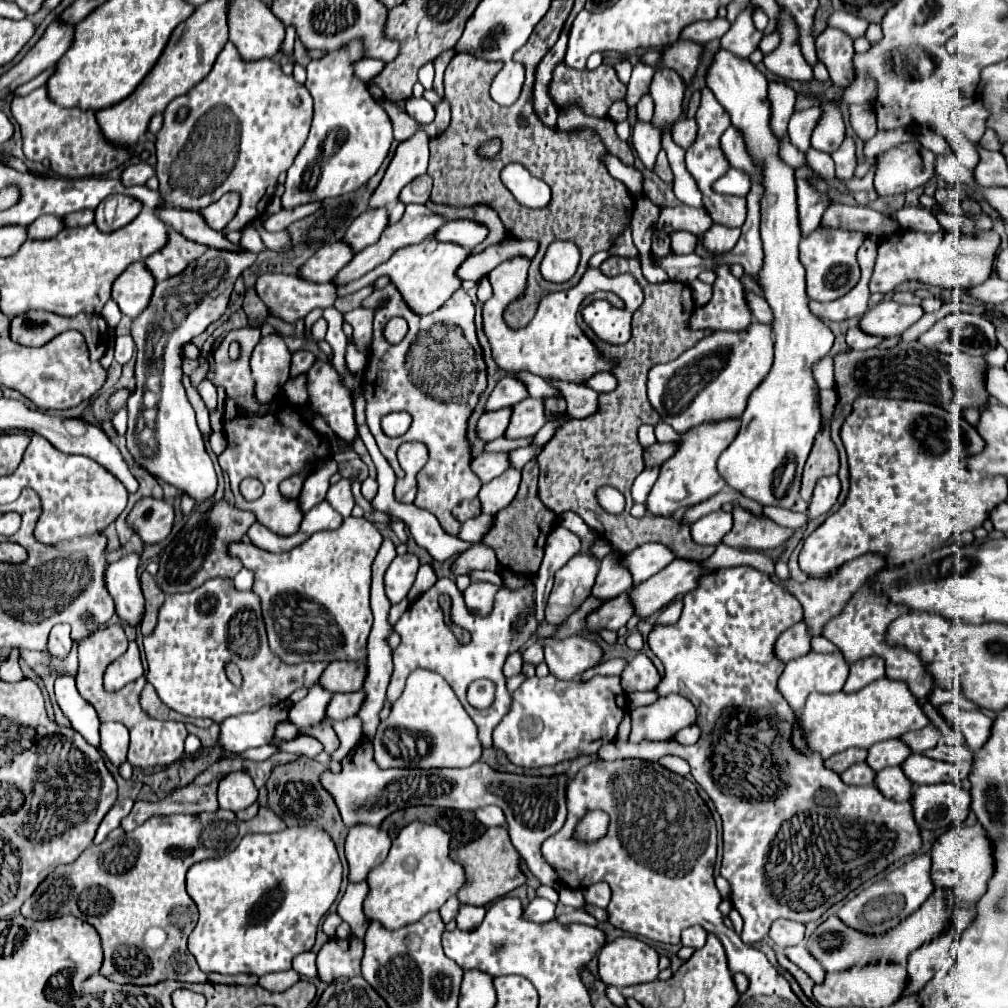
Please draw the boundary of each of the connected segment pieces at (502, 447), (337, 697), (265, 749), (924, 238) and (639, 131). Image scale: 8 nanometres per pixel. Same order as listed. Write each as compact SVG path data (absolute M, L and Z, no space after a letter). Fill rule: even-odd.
M498 438L494 442L488 442L484 446L484 452L510 452L518 446L528 446L530 444L530 438L526 440L508 440L508 438Z
M362 692L334 694L326 706L326 716L330 720L346 720L358 712L362 704Z
M260 746L260 748L250 748L250 750L244 750L242 754L240 754L240 758L242 760L254 760L254 762L258 762L258 760L266 760L266 758L270 758L272 754L276 754L278 750L276 750L276 746Z
M900 230L884 238L878 246L876 270L870 280L872 292L892 292L904 280L920 280L932 286L942 286L942 289L974 288L986 282L992 274L992 266L996 260L996 252L1000 246L1000 236L992 230L992 240L976 240L972 236L940 232L926 234L916 230Z
M636 120L632 126L632 148L638 154L638 158L644 162L646 168L652 170L656 162L656 154L660 152L660 132L652 126L652 122Z

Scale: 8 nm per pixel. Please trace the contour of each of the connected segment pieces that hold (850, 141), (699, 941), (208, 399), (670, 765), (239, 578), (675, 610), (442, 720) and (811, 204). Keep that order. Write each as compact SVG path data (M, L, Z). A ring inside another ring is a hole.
M847 136L838 151L831 154L835 163L836 175L840 179L851 179L858 164L855 152L855 141L852 137Z
M690 926L682 932L682 946L690 948L702 948L704 946L704 928L702 926Z
M208 380L198 384L198 394L202 396L208 410L216 410L216 388Z
M662 756L660 760L658 760L662 766L666 766L668 770L672 770L672 772L676 772L676 774L688 774L690 770L688 770L688 764L682 760L682 758L678 758L678 756Z
M242 568L242 570L232 578L232 582L234 582L236 590L248 590L248 588L252 586L252 574L250 574L250 570Z
M678 598L676 602L670 602L670 606L666 606L666 610L662 610L662 614L658 616L658 624L674 624L682 614L682 600Z
M414 670L408 676L402 696L392 704L390 716L380 722L374 736L374 760L380 768L466 768L474 764L480 754L482 746L478 742L478 730L472 718L462 708L450 684L440 674L430 670ZM402 728L408 732L422 732L430 738L430 750L424 758L416 760L416 752L394 752L394 744L398 746L396 736L402 734Z
M798 180L798 222L802 238L806 238L810 232L818 228L818 222L822 218L822 210L830 204L828 196L818 194L806 180Z

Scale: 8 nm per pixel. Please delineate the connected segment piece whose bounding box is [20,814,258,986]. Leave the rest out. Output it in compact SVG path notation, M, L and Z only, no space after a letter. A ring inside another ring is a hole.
M152 816L136 830L86 848L72 864L58 866L22 904L20 912L30 920L70 914L92 924L104 952L100 974L116 984L148 986L164 980L208 982L208 978L220 984L256 984L258 978L252 974L206 976L186 948L188 934L198 920L196 904L186 894L186 870L196 862L214 858L214 852L204 846L202 836L204 824L200 816ZM148 926L162 926L166 930L168 940L162 948L144 950L142 932Z

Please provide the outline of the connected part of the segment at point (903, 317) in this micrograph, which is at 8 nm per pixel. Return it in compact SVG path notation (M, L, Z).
M884 300L860 318L858 328L862 328L862 332L866 332L870 336L880 336L880 338L900 336L922 314L924 314L924 310L920 306L904 306L904 304L896 304L892 300Z

